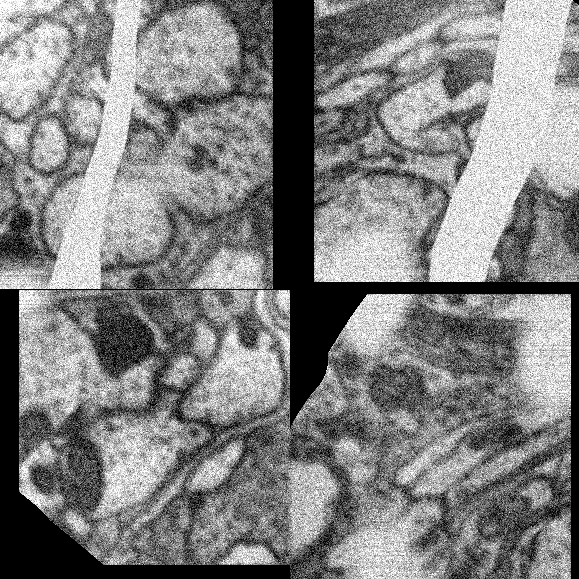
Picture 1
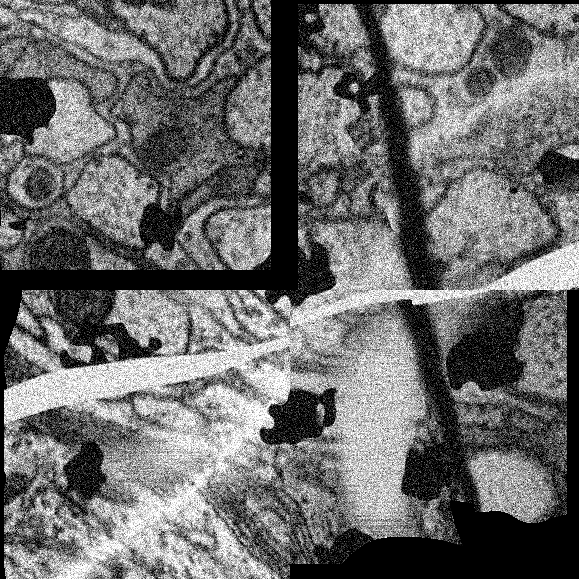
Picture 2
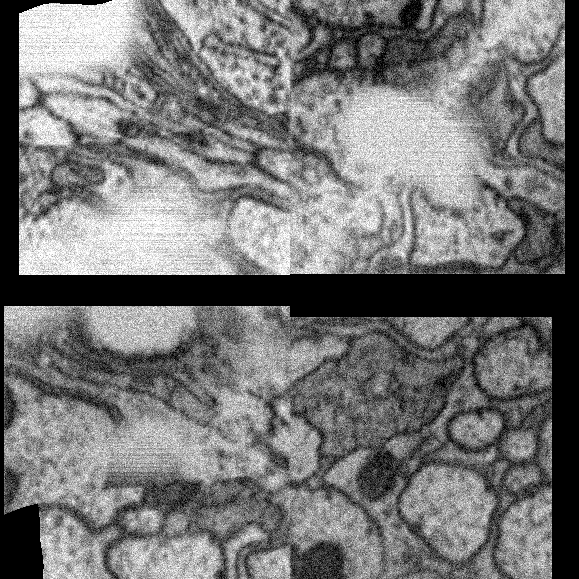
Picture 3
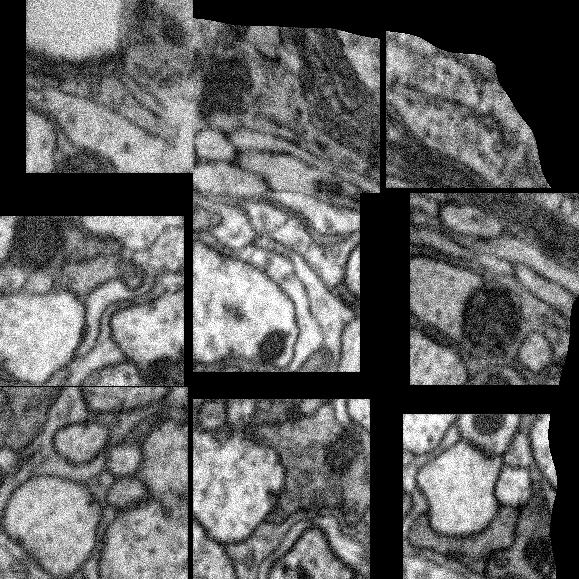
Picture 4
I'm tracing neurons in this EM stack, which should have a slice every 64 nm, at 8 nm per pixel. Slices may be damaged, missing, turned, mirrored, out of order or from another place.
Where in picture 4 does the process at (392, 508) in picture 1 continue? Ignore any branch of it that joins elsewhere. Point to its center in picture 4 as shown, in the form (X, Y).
(209, 146)

